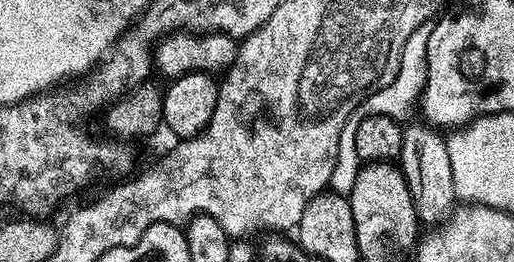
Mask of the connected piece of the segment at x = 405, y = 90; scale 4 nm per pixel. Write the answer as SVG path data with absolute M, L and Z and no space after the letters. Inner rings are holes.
M428 21L423 23L422 26L418 26L417 30L414 30L403 47L403 60L399 64L399 74L395 76L394 82L385 84L383 88L378 88L375 92L372 92L367 99L356 107L350 118L346 120L346 124L343 126L341 134L339 134L338 157L335 159L335 168L331 174L331 182L329 184L331 191L340 195L348 195L352 192L357 172L362 163L358 158L357 146L355 145L355 135L362 118L370 117L374 114L382 114L401 122L410 118L408 116L411 114L415 102L417 105L419 98L423 95L425 82L428 78L428 46L430 34L433 33L434 28L435 23Z

